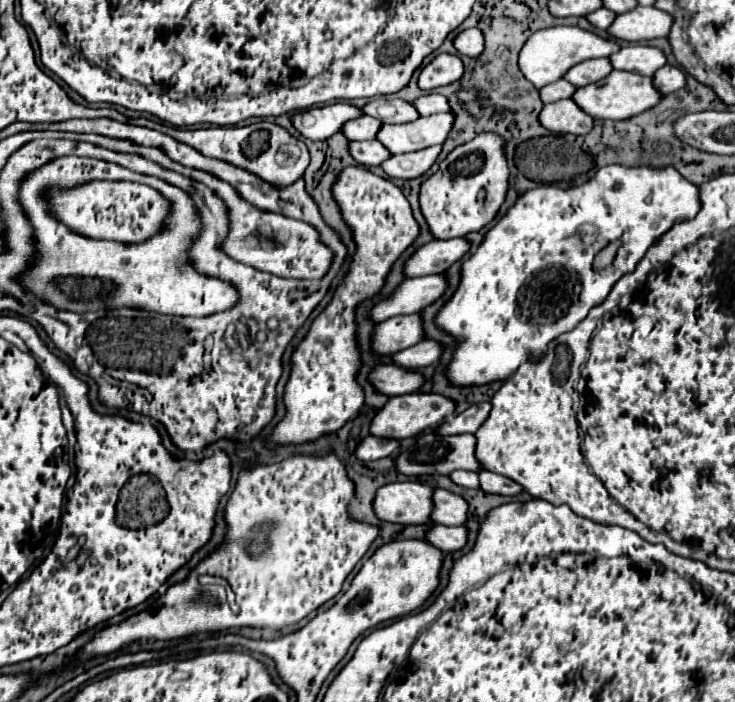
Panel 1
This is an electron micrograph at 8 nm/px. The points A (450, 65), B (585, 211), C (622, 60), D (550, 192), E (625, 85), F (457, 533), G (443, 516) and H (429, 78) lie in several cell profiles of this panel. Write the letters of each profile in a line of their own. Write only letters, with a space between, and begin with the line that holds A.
A H
B D
C
E
F
G

